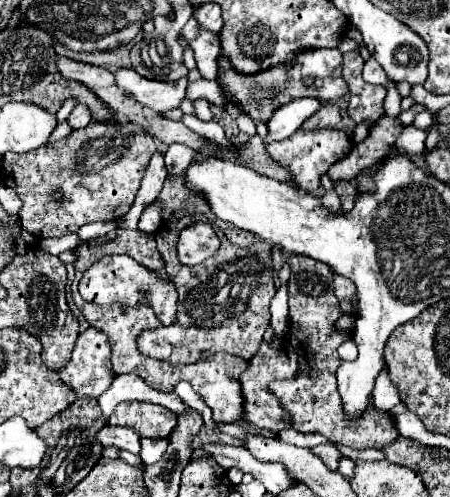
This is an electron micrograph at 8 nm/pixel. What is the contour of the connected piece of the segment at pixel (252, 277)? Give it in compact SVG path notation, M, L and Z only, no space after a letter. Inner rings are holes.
M187 218L163 224L157 232L157 250L165 260L169 278L177 288L177 316L171 326L143 330L137 336L137 348L141 354L167 360L169 364L201 362L213 358L217 352L227 352L243 360L251 360L261 346L263 332L269 326L269 302L275 296L273 268L271 268L271 244L255 242L253 246L239 248L231 244L221 232L221 246L215 256L207 258L199 266L185 266L177 258L177 238L187 228ZM247 286L247 294L243 288Z

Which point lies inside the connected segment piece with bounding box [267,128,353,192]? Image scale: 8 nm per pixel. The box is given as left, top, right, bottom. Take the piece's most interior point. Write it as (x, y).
(308, 155)

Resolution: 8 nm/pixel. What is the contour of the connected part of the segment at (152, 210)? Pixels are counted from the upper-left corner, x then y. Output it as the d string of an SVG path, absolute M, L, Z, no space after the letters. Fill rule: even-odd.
M157 204L147 206L143 210L141 218L139 218L139 230L147 232L147 234L153 234L159 228L159 224L161 224L161 208Z

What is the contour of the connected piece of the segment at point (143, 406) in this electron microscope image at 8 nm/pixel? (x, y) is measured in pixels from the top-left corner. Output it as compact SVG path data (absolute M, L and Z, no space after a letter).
M121 402L109 418L109 426L127 426L147 438L167 438L175 422L171 410L149 402Z

